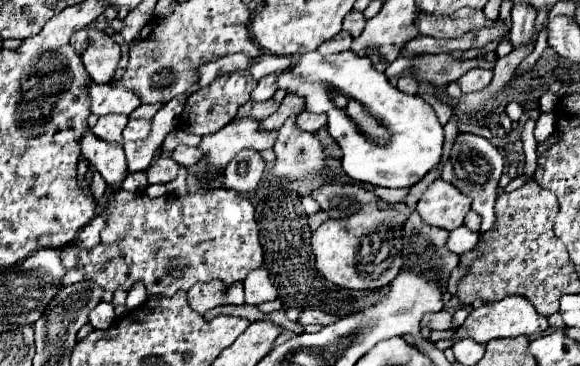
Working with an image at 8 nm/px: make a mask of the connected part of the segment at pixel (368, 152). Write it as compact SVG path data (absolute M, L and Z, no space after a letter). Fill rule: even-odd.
M350 50L330 56L322 56L320 52L298 56L290 68L278 74L278 88L302 96L306 110L328 116L330 136L342 148L342 168L358 182L386 188L406 188L416 184L428 170L432 170L442 156L444 132L434 108L424 102L422 96L410 96L394 88L382 72L372 68L370 60L360 58ZM336 88L338 94L358 100L364 110L368 110L370 116L374 116L388 130L390 140L384 146L374 142L368 134L360 132L346 110L332 102L332 92Z

